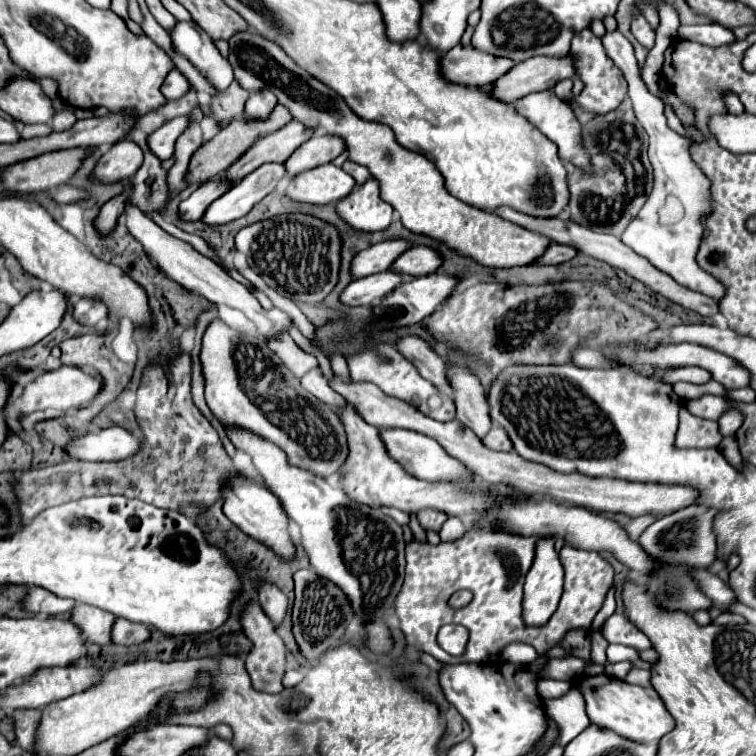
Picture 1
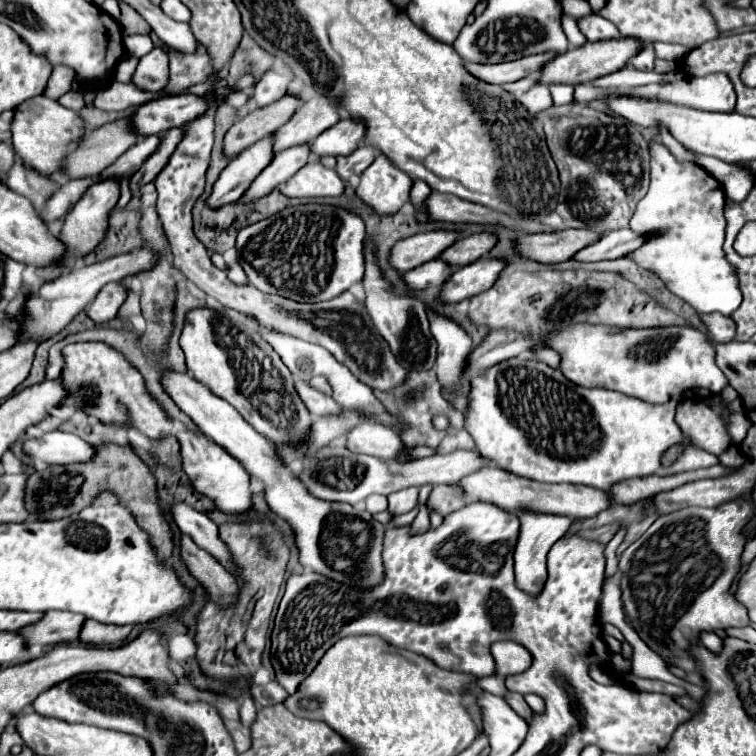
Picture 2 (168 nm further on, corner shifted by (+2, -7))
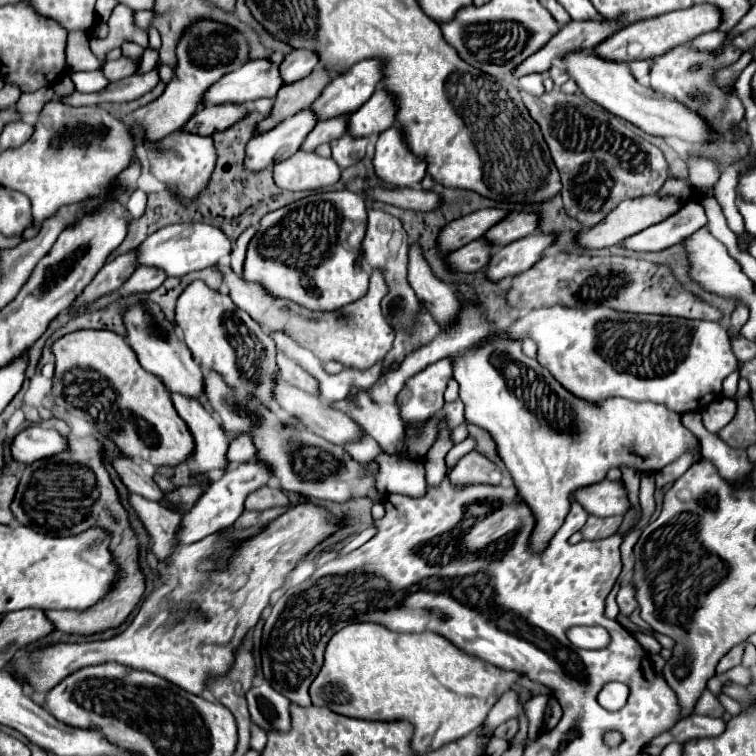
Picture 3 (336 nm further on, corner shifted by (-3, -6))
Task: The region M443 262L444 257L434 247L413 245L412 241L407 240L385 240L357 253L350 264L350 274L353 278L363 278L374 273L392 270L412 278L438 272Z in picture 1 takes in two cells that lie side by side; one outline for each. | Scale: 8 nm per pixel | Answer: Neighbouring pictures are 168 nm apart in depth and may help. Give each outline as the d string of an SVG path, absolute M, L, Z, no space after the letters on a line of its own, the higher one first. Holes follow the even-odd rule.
M385 240L368 249L361 250L350 264L350 274L353 278L363 278L374 273L390 270L396 259L412 246L412 241Z
M412 245L396 259L390 270L408 276L408 278L419 277L438 272L443 262L444 257L434 247Z

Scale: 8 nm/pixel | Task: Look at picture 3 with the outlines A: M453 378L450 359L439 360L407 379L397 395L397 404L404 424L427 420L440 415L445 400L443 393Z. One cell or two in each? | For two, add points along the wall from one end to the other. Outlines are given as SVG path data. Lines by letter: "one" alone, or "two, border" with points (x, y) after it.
A: one

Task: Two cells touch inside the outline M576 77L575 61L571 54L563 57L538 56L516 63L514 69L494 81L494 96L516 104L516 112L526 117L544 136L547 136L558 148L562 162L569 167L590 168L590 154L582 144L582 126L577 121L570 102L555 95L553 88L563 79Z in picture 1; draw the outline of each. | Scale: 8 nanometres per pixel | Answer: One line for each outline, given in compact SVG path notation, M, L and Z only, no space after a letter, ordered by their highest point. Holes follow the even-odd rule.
M571 54L563 57L538 56L516 63L514 69L494 81L494 96L515 103L524 95L555 87L563 79L576 77L575 61Z
M552 89L533 92L521 97L516 104L516 112L526 117L531 124L544 136L547 136L558 148L558 155L562 162L569 167L579 166L580 168L590 168L590 154L586 153L582 144L582 126L577 121L570 102L563 101L555 95Z

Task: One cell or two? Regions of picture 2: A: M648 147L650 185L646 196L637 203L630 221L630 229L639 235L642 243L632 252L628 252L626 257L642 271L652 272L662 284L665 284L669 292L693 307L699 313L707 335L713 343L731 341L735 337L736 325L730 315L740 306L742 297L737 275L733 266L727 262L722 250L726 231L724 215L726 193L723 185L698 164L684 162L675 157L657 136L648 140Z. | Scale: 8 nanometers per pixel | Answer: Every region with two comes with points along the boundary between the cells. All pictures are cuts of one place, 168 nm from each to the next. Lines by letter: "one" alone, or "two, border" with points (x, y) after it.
A: two, border (699, 313), (719, 311), (729, 316)

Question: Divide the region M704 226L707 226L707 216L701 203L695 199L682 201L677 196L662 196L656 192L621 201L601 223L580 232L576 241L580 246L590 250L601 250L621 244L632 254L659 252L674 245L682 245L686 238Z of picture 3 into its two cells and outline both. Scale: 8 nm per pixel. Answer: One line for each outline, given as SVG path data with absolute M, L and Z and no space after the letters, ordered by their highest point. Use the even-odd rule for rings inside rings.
M657 192L646 194L642 197L626 199L621 201L615 209L612 209L601 223L584 232L580 232L577 235L576 241L580 246L590 250L601 250L605 247L610 248L611 246L622 244L623 240L632 237L635 233L647 229L651 225L665 221L667 217L677 213L683 207L684 203L685 201L682 201L677 196L662 196Z
M695 199L685 201L683 207L665 221L656 223L623 240L621 246L632 254L659 252L674 245L682 245L686 238L707 226L704 206Z

